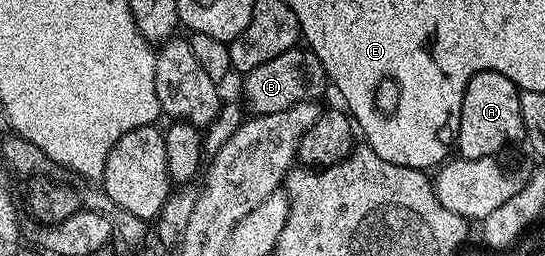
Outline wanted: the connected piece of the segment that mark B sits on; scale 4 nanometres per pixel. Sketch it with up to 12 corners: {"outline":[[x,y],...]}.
{"outline":[[310,48],[242,75],[252,115],[322,99],[325,68]]}

